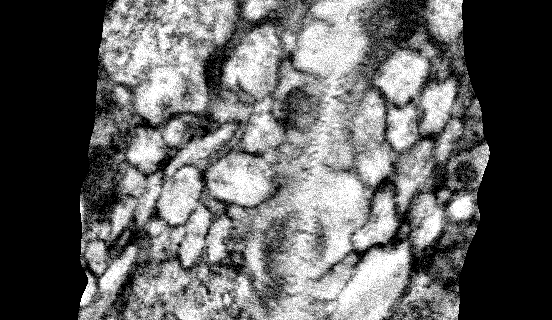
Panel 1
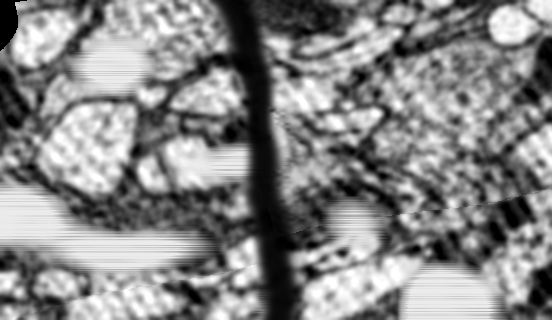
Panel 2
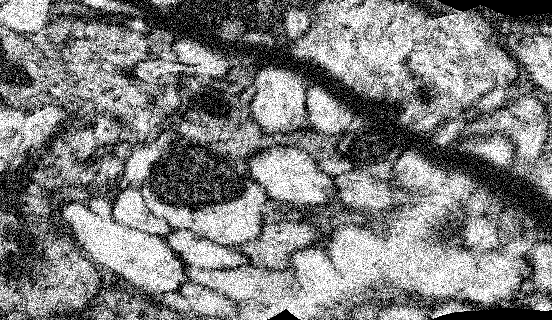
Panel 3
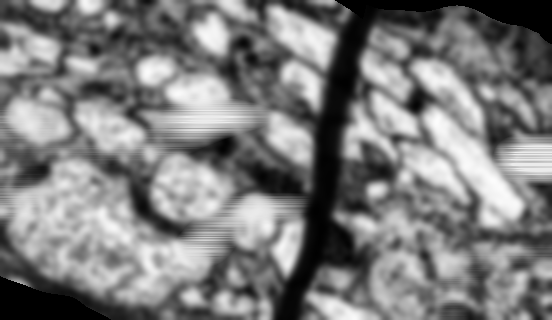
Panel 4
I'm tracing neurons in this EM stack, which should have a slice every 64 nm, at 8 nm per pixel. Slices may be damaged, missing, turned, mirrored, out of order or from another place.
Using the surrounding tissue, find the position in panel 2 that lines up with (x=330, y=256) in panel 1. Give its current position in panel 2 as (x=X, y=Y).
(x=310, y=257)

